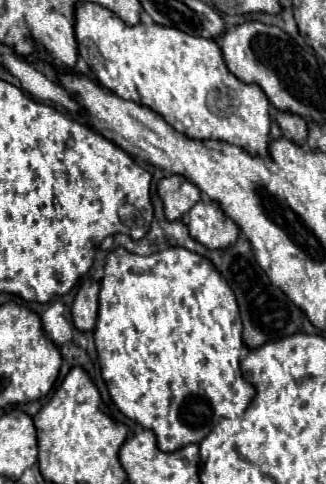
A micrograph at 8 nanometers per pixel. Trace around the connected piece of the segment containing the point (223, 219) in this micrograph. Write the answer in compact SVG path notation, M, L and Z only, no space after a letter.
M198 202L188 212L190 236L210 250L228 248L236 242L238 226L220 210L216 202Z

